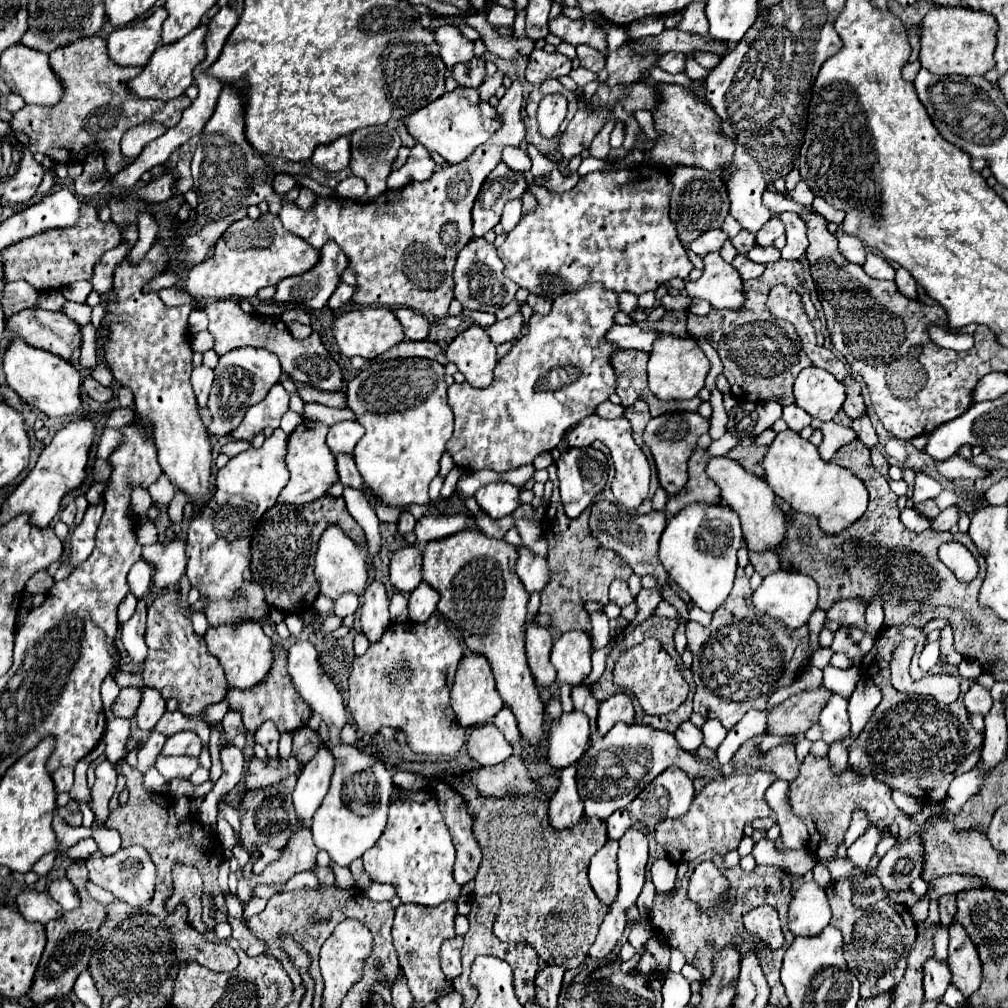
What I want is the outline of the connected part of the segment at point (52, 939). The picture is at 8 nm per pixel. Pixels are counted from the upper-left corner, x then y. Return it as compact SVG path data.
M84 861L72 863L72 867L66 871L66 877L68 877L68 881L72 881L78 887L82 905L80 905L80 909L68 911L68 913L64 913L64 917L50 921L46 925L46 949L44 949L40 965L36 969L32 989L26 995L32 1005L46 1003L52 997L64 997L72 991L76 977L88 969L88 959L90 959L92 947L96 945L96 939L98 939L98 927L106 919L106 907L102 903L94 901L88 895L88 891L84 889L84 883L88 881L88 871L84 867Z

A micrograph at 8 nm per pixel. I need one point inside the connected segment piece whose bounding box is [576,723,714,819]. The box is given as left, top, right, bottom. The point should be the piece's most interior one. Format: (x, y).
(618, 765)

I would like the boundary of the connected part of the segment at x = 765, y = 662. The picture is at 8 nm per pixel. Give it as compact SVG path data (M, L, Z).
M738 567L732 593L716 609L712 623L702 627L690 621L686 625L686 637L694 655L694 713L704 719L718 719L726 729L732 729L746 711L766 709L768 697L778 687L792 685L808 653L808 625L788 629L782 621L756 613L750 581L742 567Z

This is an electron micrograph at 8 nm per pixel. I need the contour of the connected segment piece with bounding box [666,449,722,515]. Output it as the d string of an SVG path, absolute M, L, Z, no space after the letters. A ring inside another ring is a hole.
M696 449L690 463L688 463L688 473L690 479L686 487L668 499L666 513L676 515L680 509L684 509L690 503L710 503L718 505L722 501L720 497L720 487L706 475L706 465L708 465L708 449Z

